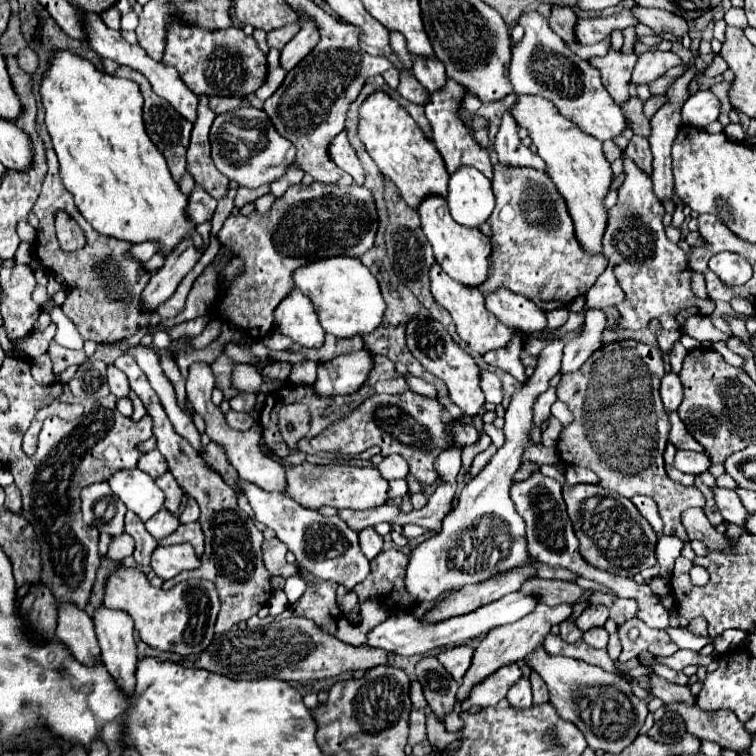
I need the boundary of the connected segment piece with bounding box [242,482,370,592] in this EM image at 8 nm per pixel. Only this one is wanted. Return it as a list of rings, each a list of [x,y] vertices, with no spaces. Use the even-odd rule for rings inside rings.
[[[242,484],[252,510],[256,512],[256,520],[266,524],[276,532],[276,538],[282,540],[288,550],[296,556],[296,564],[306,568],[310,574],[334,580],[344,584],[344,588],[352,592],[358,582],[362,582],[370,572],[370,562],[362,554],[358,546],[358,532],[348,528],[348,524],[338,516],[322,516],[316,510],[302,508],[290,496],[282,496],[278,492],[266,492],[254,484]]]

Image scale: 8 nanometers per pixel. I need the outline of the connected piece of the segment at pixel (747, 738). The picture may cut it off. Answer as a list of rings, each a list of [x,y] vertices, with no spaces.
[[[666,704],[666,710],[682,716],[688,732],[700,740],[716,742],[734,752],[746,752],[750,748],[752,736],[730,710],[702,712],[698,704]]]

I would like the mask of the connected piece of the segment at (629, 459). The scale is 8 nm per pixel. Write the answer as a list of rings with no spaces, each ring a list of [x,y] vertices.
[[[636,340],[612,344],[606,348],[596,350],[596,370],[580,368],[578,372],[562,376],[560,384],[556,386],[556,396],[562,400],[568,410],[574,414],[574,422],[566,426],[558,440],[558,452],[560,460],[568,466],[582,466],[590,468],[600,476],[600,486],[618,492],[620,496],[632,498],[636,494],[646,494],[656,500],[660,518],[664,522],[662,534],[676,536],[682,542],[690,542],[686,536],[686,530],[682,526],[682,512],[698,506],[704,508],[706,500],[704,494],[696,486],[682,486],[668,478],[664,470],[664,450],[668,444],[668,432],[670,432],[670,420],[664,412],[662,400],[660,400],[660,378],[664,376],[664,364],[660,350],[648,344],[640,344]]]

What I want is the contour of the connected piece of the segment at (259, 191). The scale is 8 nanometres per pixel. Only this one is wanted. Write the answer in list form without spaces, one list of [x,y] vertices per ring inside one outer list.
[[[262,186],[262,188],[256,188],[256,190],[248,190],[248,188],[238,188],[238,194],[236,194],[236,206],[238,208],[242,208],[244,204],[248,204],[248,202],[254,202],[256,198],[260,198],[262,194],[266,194],[266,192],[270,192],[270,186]]]

